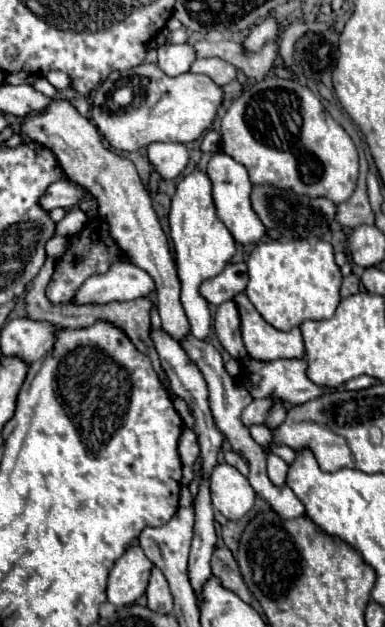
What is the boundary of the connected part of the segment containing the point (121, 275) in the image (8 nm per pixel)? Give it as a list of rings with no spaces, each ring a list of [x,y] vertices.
[[[118,260],[106,274],[90,276],[74,294],[72,304],[108,304],[148,296],[154,280],[138,266]]]

